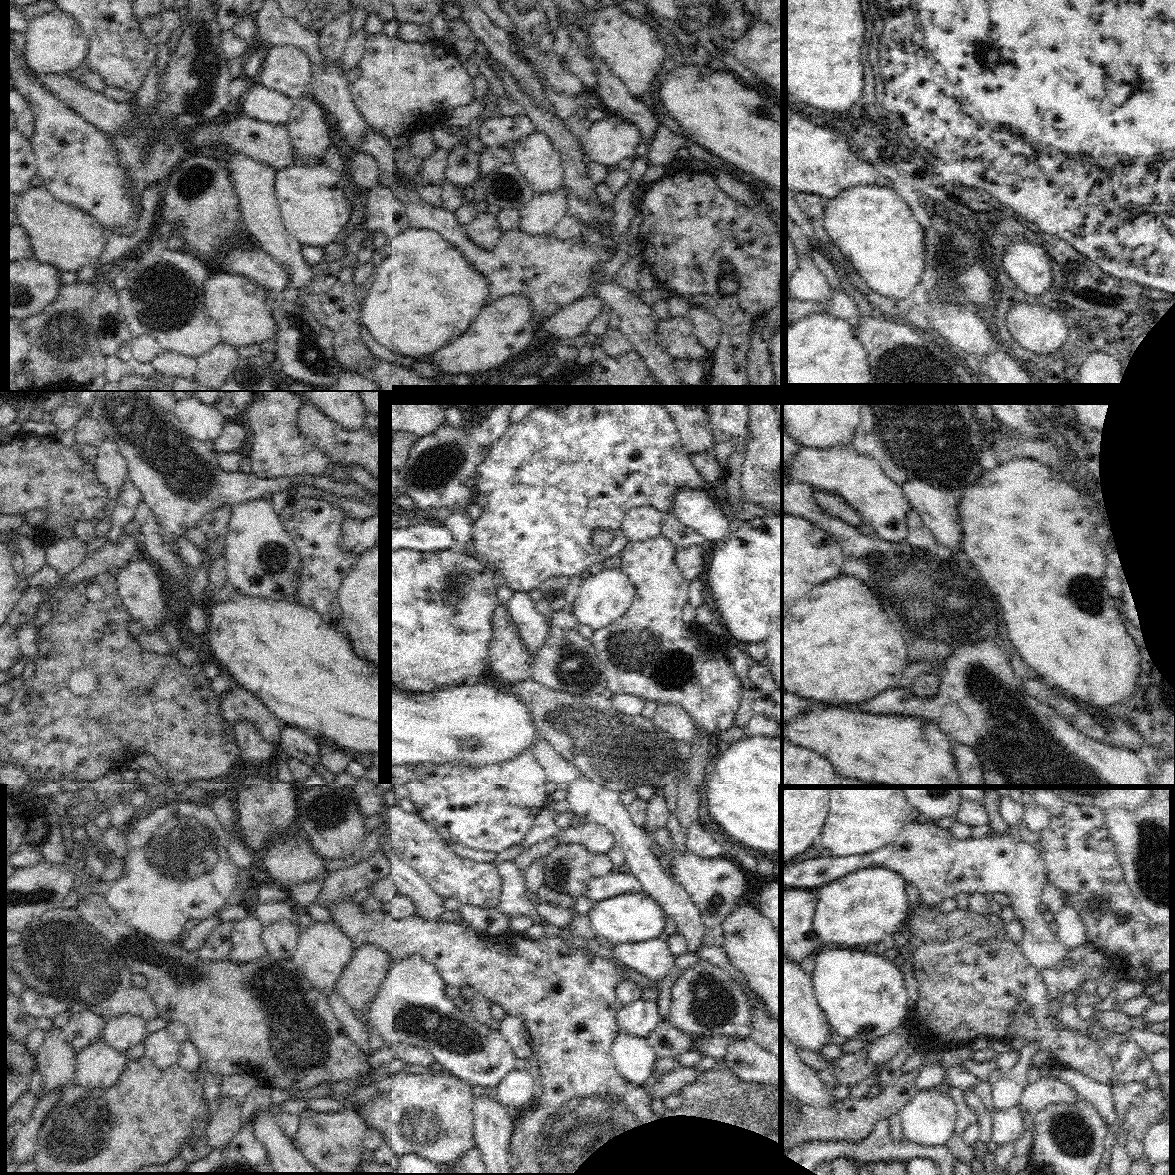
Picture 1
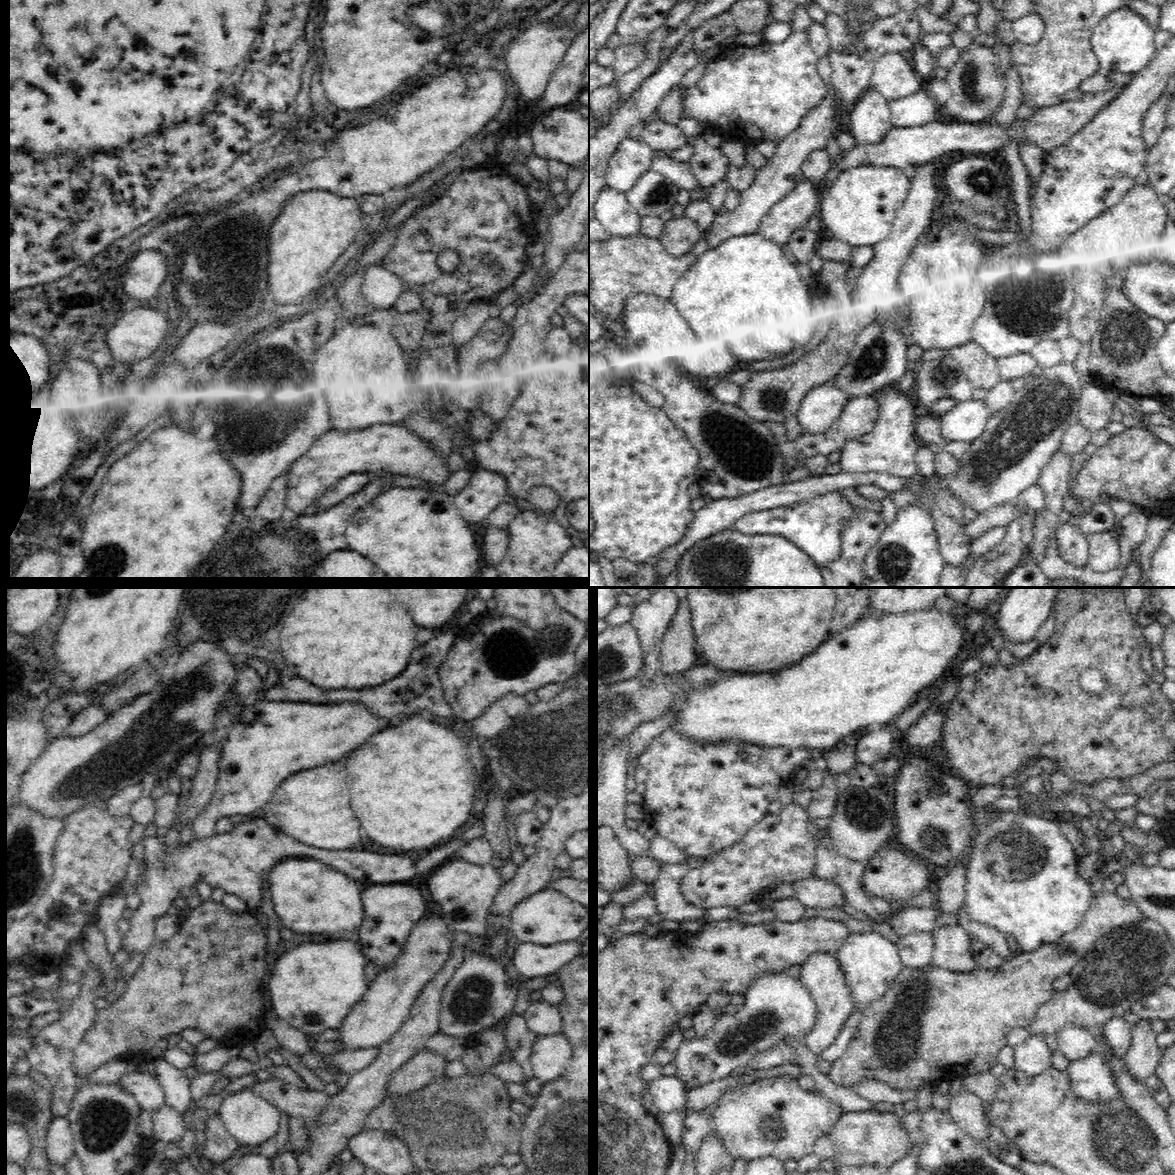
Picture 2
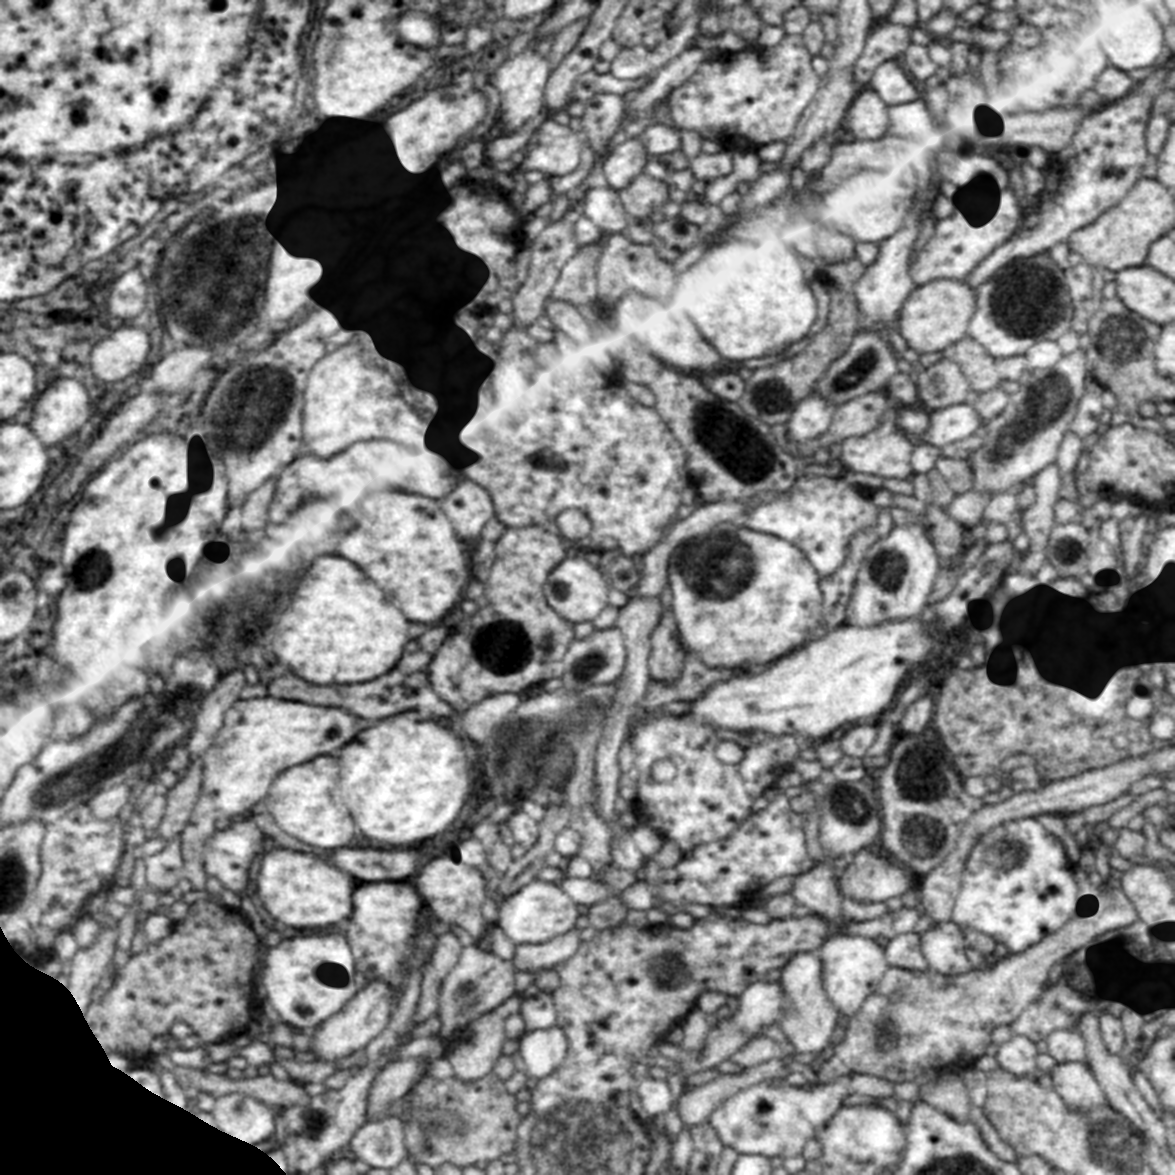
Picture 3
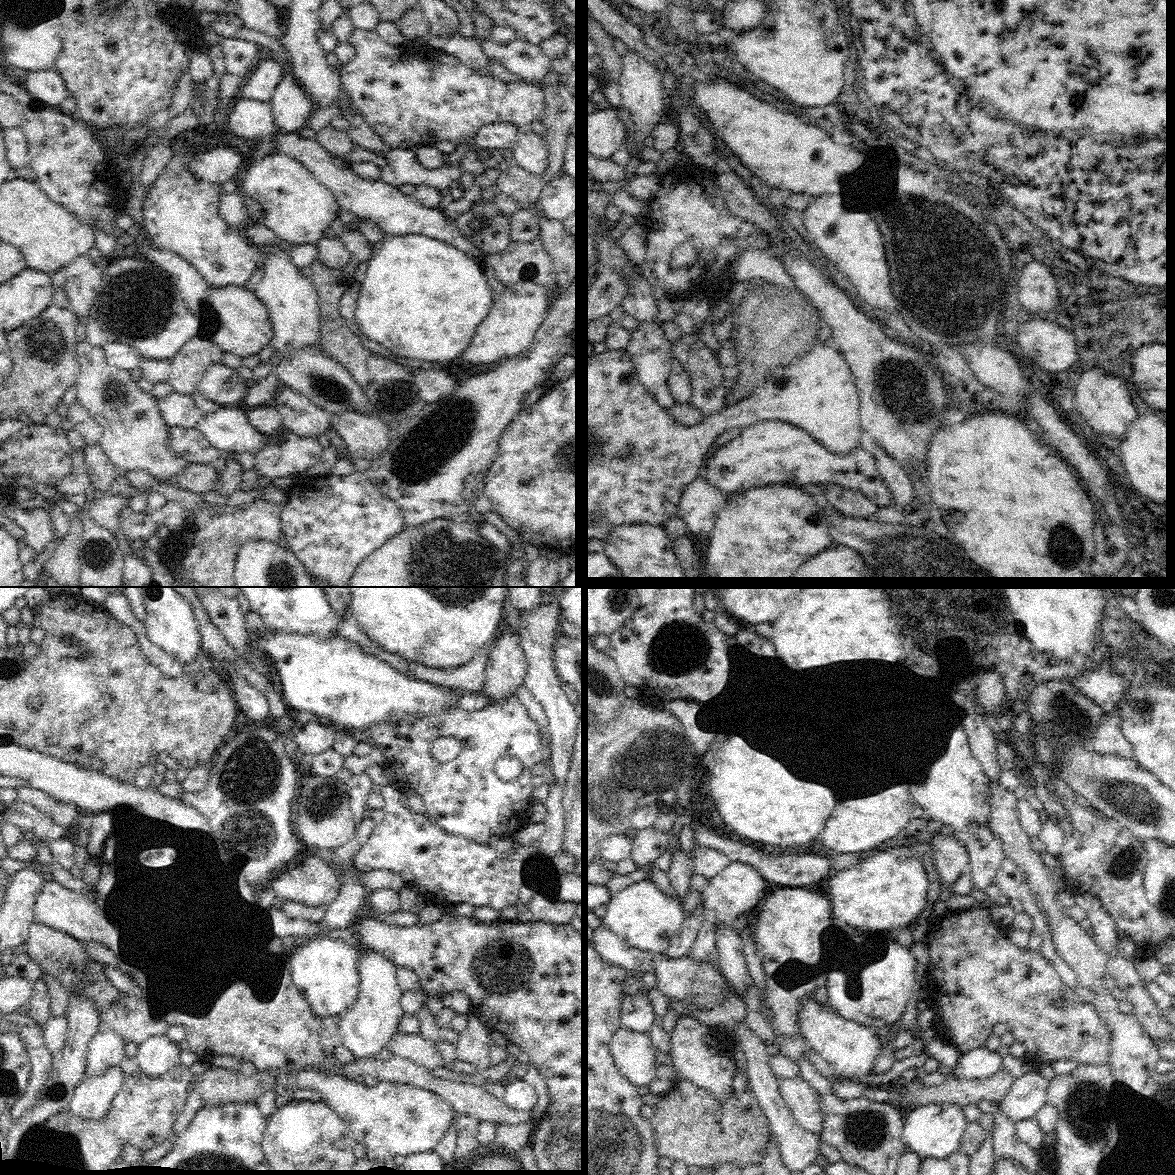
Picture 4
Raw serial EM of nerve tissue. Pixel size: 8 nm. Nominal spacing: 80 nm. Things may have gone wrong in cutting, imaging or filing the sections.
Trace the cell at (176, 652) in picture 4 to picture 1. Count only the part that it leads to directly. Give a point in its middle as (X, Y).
(138, 586)

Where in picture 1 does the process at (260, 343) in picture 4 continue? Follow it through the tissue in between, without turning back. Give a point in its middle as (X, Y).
(234, 302)

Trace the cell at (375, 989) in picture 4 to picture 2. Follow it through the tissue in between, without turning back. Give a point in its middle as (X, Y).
(822, 972)

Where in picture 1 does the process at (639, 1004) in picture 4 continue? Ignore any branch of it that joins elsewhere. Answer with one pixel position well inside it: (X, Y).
(639, 1018)

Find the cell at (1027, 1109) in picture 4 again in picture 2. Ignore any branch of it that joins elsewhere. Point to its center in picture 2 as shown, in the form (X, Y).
(146, 1090)

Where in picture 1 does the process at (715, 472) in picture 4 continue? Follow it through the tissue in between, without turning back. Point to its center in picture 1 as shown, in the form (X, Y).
(880, 503)

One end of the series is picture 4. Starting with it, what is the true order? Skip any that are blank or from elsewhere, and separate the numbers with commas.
4, 3, 2, 1

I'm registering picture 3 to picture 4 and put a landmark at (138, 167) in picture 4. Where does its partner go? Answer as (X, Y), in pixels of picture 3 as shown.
(1028, 166)

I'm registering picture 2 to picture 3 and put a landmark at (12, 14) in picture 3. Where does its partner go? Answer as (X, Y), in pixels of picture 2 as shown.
(21, 1)

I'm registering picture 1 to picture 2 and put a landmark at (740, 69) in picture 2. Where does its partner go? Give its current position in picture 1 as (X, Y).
(427, 63)

